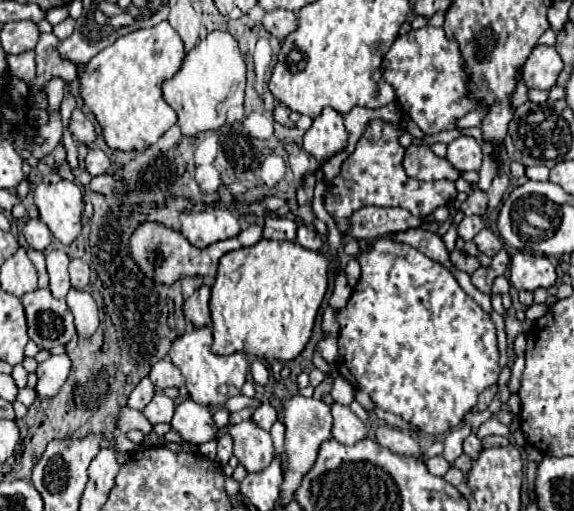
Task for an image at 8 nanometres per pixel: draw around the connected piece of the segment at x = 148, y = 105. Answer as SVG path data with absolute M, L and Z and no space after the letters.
M161 22L121 36L85 66L81 98L101 124L109 148L145 150L177 122L175 110L161 96L161 82L177 72L183 56L183 40L169 22Z

